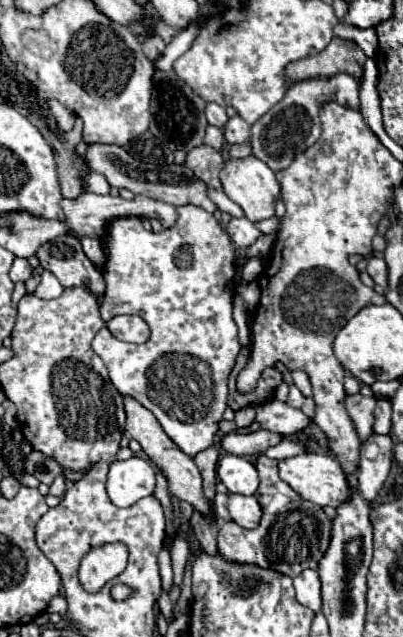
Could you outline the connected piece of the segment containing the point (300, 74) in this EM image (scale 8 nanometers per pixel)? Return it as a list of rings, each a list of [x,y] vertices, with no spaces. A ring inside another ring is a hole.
[[[333,38],[323,52],[291,62],[285,72],[287,72],[287,78],[293,82],[319,78],[319,76],[329,78],[333,74],[347,72],[361,84],[365,74],[365,60],[367,56],[355,42]]]

